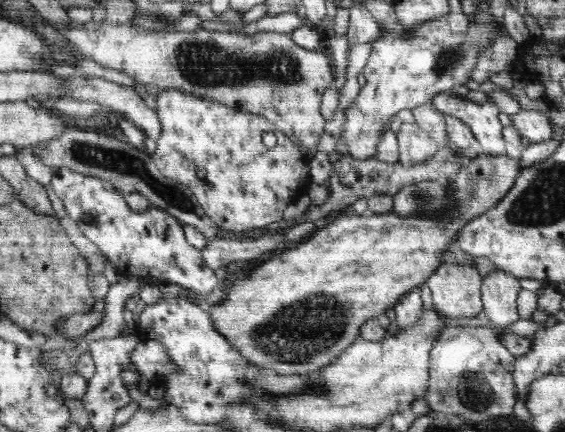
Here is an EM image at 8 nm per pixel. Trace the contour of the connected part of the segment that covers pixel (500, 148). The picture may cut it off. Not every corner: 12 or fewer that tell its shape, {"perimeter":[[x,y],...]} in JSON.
{"perimeter":[[452,91],[430,103],[470,127],[485,154],[506,155],[496,104],[474,104]]}

